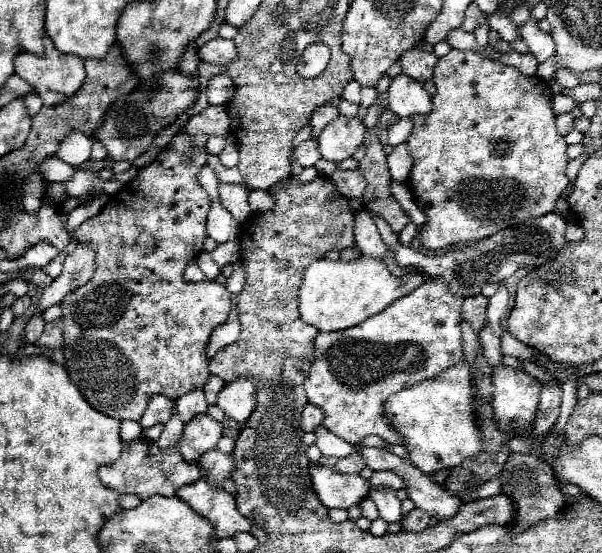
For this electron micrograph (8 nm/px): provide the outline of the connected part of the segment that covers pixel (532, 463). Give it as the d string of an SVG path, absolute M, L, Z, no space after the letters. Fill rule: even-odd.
M512 455L506 461L502 493L512 497L514 503L516 503L516 509L518 509L516 521L512 521L512 529L516 533L528 529L530 525L534 525L540 519L554 517L564 505L564 497L558 491L558 485L556 485L556 479L554 479L554 471L550 469L550 465L540 461L536 455Z

